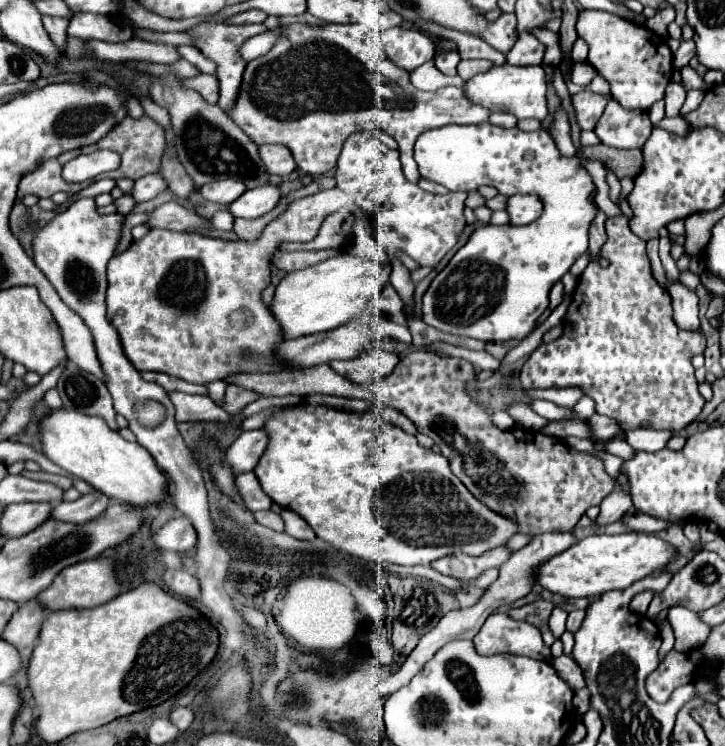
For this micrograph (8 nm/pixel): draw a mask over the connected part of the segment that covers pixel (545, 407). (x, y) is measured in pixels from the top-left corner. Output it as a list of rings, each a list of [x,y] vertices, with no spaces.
[[[534,400],[532,408],[534,408],[536,414],[546,418],[548,422],[560,422],[560,420],[572,420],[574,418],[572,408],[556,406],[554,402],[548,402],[548,400]]]

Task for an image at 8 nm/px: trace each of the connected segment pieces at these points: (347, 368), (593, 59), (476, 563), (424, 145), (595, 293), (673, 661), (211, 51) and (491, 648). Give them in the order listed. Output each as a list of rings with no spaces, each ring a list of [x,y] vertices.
[[[366,348],[360,358],[354,360],[336,360],[330,364],[332,370],[336,370],[342,378],[350,382],[364,382],[364,384],[374,384],[386,376],[392,374],[400,358],[396,354],[384,352],[382,348]]]
[[[582,10],[578,14],[576,32],[590,46],[588,62],[608,80],[612,98],[626,110],[648,110],[664,98],[664,90],[672,80],[672,52],[666,40],[646,26],[638,26],[618,14],[602,10]]]
[[[496,548],[478,558],[468,556],[468,554],[452,554],[448,558],[436,560],[432,566],[434,566],[434,570],[438,570],[440,574],[446,574],[446,576],[454,576],[458,580],[474,580],[484,570],[502,566],[510,556],[512,556],[510,548]]]
[[[482,122],[476,126],[450,124],[426,130],[416,140],[414,160],[420,168],[422,178],[442,184],[448,190],[468,192],[476,190],[476,186],[486,184],[494,186],[498,193],[508,197],[517,193],[533,193],[542,201],[544,208],[540,220],[528,226],[510,226],[510,224],[478,226],[470,234],[468,242],[454,254],[448,266],[432,280],[430,288],[422,298],[424,322],[438,328],[440,332],[470,336],[482,342],[526,338],[536,328],[536,320],[544,314],[548,306],[550,288],[570,270],[576,258],[582,256],[588,248],[588,228],[598,212],[592,200],[592,194],[596,192],[592,176],[576,156],[566,158],[560,154],[546,130],[538,132],[522,132],[518,128],[506,130],[490,122]]]
[[[608,218],[606,234],[608,240],[602,246],[600,256],[608,264],[600,266],[598,262],[590,262],[580,274],[572,304],[564,316],[564,334],[556,342],[538,346],[530,354],[520,374],[522,388],[580,386],[586,396],[596,402],[596,412],[618,420],[622,430],[650,426],[656,430],[680,432],[686,422],[696,420],[706,402],[698,392],[694,366],[690,362],[692,356],[704,352],[706,338],[702,332],[688,334],[686,330],[678,330],[678,326],[672,322],[672,304],[668,292],[654,280],[650,260],[646,256],[646,242],[630,230],[628,218]]]
[[[670,650],[666,660],[646,678],[646,692],[654,702],[666,702],[676,686],[692,682],[692,672],[696,676],[698,668],[690,656]]]
[[[208,22],[208,24],[198,24],[196,28],[190,28],[186,30],[186,34],[190,34],[194,38],[192,46],[196,46],[208,60],[216,62],[218,70],[216,70],[216,78],[220,80],[220,100],[218,100],[218,106],[222,110],[228,110],[228,106],[232,106],[232,102],[236,100],[236,94],[238,94],[238,88],[240,88],[240,82],[242,82],[242,74],[244,74],[244,68],[246,68],[246,60],[242,60],[242,56],[238,54],[240,46],[244,44],[244,40],[256,36],[256,34],[262,34],[266,32],[266,26],[264,24],[244,24],[244,26],[232,26],[232,24],[226,24],[226,22]]]
[[[494,612],[488,616],[482,630],[474,638],[474,646],[484,656],[508,652],[544,662],[552,658],[550,648],[544,646],[540,630],[536,630],[536,626],[530,626],[522,620],[514,620],[502,612]]]

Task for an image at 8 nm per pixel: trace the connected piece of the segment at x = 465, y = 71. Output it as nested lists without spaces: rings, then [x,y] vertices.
[[[462,60],[458,66],[458,74],[460,78],[472,78],[474,74],[478,74],[478,70],[490,70],[492,62],[488,60]]]

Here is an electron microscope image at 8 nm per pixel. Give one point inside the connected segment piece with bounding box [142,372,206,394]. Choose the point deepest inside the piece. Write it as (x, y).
(169, 383)

